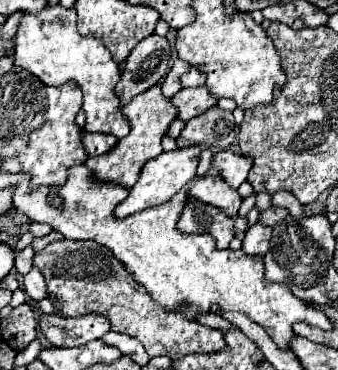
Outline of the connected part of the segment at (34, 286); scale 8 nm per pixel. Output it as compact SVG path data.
M32 268L32 270L24 276L24 290L26 290L26 294L28 294L32 300L36 300L36 302L48 298L48 294L46 294L46 284L44 284L44 276L40 274L38 268Z

